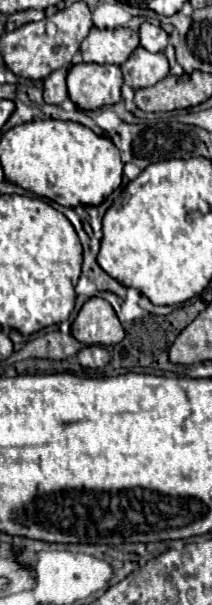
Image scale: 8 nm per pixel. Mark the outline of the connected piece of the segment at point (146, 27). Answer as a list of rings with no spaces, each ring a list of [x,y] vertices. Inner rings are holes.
[[[144,22],[140,26],[140,44],[148,52],[164,52],[164,48],[168,46],[168,34],[160,26]]]

